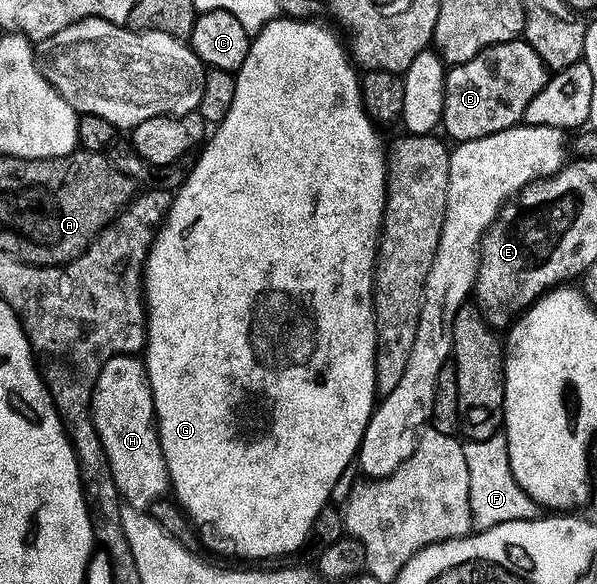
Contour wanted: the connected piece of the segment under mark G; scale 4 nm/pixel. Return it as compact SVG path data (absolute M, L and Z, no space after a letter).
M279 18L279 19L276 19L276 20L274 20L274 21L273 21L273 22L271 22L271 23L270 23L270 24L267 24L267 25L266 25L266 27L265 27L265 28L263 28L263 29L262 29L262 31L261 31L261 32L259 32L259 33L257 33L257 35L255 35L255 36L254 36L254 37L253 37L253 40L252 40L252 43L251 43L251 45L250 45L250 53L249 53L249 54L248 54L248 62L244 62L244 66L243 66L243 67L242 67L242 69L241 69L241 70L240 70L240 71L239 71L239 72L238 72L238 73L237 73L237 74L236 74L236 79L237 79L237 82L238 82L238 85L237 85L237 86L236 86L236 102L232 102L232 110L228 110L228 118L224 118L224 122L223 122L223 123L222 123L222 124L220 124L220 125L217 125L217 128L216 128L216 131L215 131L215 132L218 132L218 133L216 133L216 134L215 134L215 136L214 136L214 133L213 133L213 135L211 135L211 136L210 136L210 137L209 137L209 140L208 140L208 143L207 143L207 144L206 144L206 145L205 145L205 147L203 147L203 148L202 148L202 149L201 149L201 152L202 152L202 151L203 151L203 152L202 152L202 157L200 157L200 158L199 158L199 160L198 160L198 165L196 165L196 166L195 166L195 164L194 164L194 165L193 165L193 167L191 167L191 168L190 168L190 169L189 169L189 176L188 176L188 178L187 178L187 180L186 180L186 184L185 184L185 185L183 185L183 187L182 187L182 188L180 188L180 189L178 189L178 190L177 190L177 192L176 192L176 195L175 195L175 196L174 196L174 204L173 204L173 205L172 205L172 207L171 207L171 208L170 208L170 213L169 213L169 214L168 214L168 215L166 215L166 222L165 222L165 224L163 224L163 226L162 226L162 228L161 228L161 230L159 230L159 231L158 231L158 237L156 237L156 238L155 238L155 239L154 239L154 245L153 245L153 246L152 246L152 250L151 250L151 251L150 251L150 256L149 256L149 257L148 257L148 258L147 258L147 259L146 259L146 267L145 267L145 269L144 269L144 295L145 295L145 298L146 298L146 346L145 346L145 349L144 349L144 363L145 363L145 365L146 365L146 377L148 377L148 379L150 379L150 385L151 385L151 386L152 386L152 398L153 398L153 399L154 399L154 419L155 419L155 420L157 420L157 421L158 421L158 437L159 437L159 438L160 438L160 446L161 446L161 447L162 447L162 453L163 453L163 454L164 454L164 458L165 458L165 459L166 459L166 469L167 469L167 470L168 470L168 474L169 474L169 475L170 475L170 486L171 486L171 489L172 489L172 496L173 496L173 499L174 499L174 500L175 500L175 501L177 501L177 503L178 503L178 504L179 504L179 505L180 505L180 507L181 507L181 509L182 509L182 511L183 511L183 512L185 512L185 513L186 513L186 515L187 515L187 516L189 516L189 517L190 517L190 519L191 519L191 521L193 521L193 523L194 523L194 524L195 524L195 525L198 525L198 526L201 526L201 524L207 524L207 526L208 526L208 527L210 527L210 528L215 528L215 530L216 530L216 531L218 531L218 532L219 532L219 534L220 534L220 535L222 535L222 536L223 536L223 538L224 538L224 539L226 539L226 540L227 540L227 542L228 542L228 543L230 543L230 544L231 544L231 546L232 546L232 547L234 547L234 548L235 548L235 550L236 550L236 551L238 551L238 552L239 552L239 554L240 554L240 555L242 555L242 556L247 556L247 558L248 558L248 559L250 559L250 560L270 560L270 559L272 559L272 558L273 558L273 556L286 556L286 555L288 555L288 554L289 554L289 552L294 552L294 551L296 551L296 550L297 550L297 548L298 548L298 547L300 547L300 546L301 546L301 544L302 544L302 543L304 543L304 542L305 542L305 540L306 540L306 539L308 539L308 538L309 538L309 536L310 536L310 531L312 531L312 530L313 530L313 528L314 528L314 523L316 523L316 522L317 522L317 520L318 520L318 519L320 519L320 518L321 518L321 516L322 516L322 511L324 511L324 510L325 510L325 508L326 508L326 503L328 503L328 502L329 502L329 500L330 500L330 499L332 499L332 498L333 498L333 496L334 496L334 491L336 491L336 490L337 490L337 488L338 488L338 483L340 483L340 482L341 482L341 480L342 480L342 475L344 475L344 474L345 474L345 472L346 472L346 471L348 471L348 470L349 470L349 468L350 468L350 463L351 463L351 464L352 464L352 465L353 465L353 464L354 464L354 463L355 463L355 461L357 461L357 459L358 459L358 451L359 451L359 450L361 450L361 448L362 448L362 439L363 439L363 438L364 438L364 434L365 434L365 433L366 433L366 431L367 431L367 430L368 430L368 426L369 426L369 425L370 425L370 419L372 419L372 418L373 418L373 417L374 417L374 409L375 409L375 407L376 407L376 399L377 399L377 398L378 398L378 397L379 397L379 395L378 395L378 388L377 388L377 319L376 319L376 317L374 317L374 294L375 294L375 291L374 291L374 270L375 270L375 268L377 268L377 267L378 267L378 246L379 246L379 243L380 243L380 241L381 241L381 239L382 239L382 219L384 219L384 217L385 217L385 216L386 216L386 177L387 177L387 175L388 175L388 152L387 152L387 149L386 149L386 148L385 148L385 147L384 147L384 144L383 144L383 148L382 148L382 140L381 140L381 138L380 138L380 137L378 137L378 132L377 132L377 130L378 130L378 131L379 131L379 129L378 129L378 128L377 128L377 127L376 127L376 124L375 124L375 122L374 122L374 120L372 120L372 119L371 119L371 117L370 117L370 115L369 115L369 113L367 113L367 112L366 112L366 108L365 108L365 103L364 103L364 102L363 102L363 100L362 100L362 86L361 86L361 83L360 83L360 72L359 72L359 69L358 69L358 68L357 68L357 67L356 67L356 65L355 65L355 63L354 63L354 61L353 61L353 60L352 60L352 59L351 59L351 53L350 53L350 52L349 52L349 51L348 51L348 48L347 48L347 45L346 45L346 44L345 44L345 43L344 43L344 40L343 40L343 37L342 37L342 36L341 36L341 35L339 35L339 36L340 36L340 37L338 37L338 36L337 36L337 34L336 34L336 33L334 33L334 32L333 32L333 30L332 30L332 29L330 29L330 28L325 28L325 26L324 26L324 25L322 25L322 24L314 24L314 23L315 23L315 21L314 21L314 20L313 20L313 19L291 19L291 18Z

